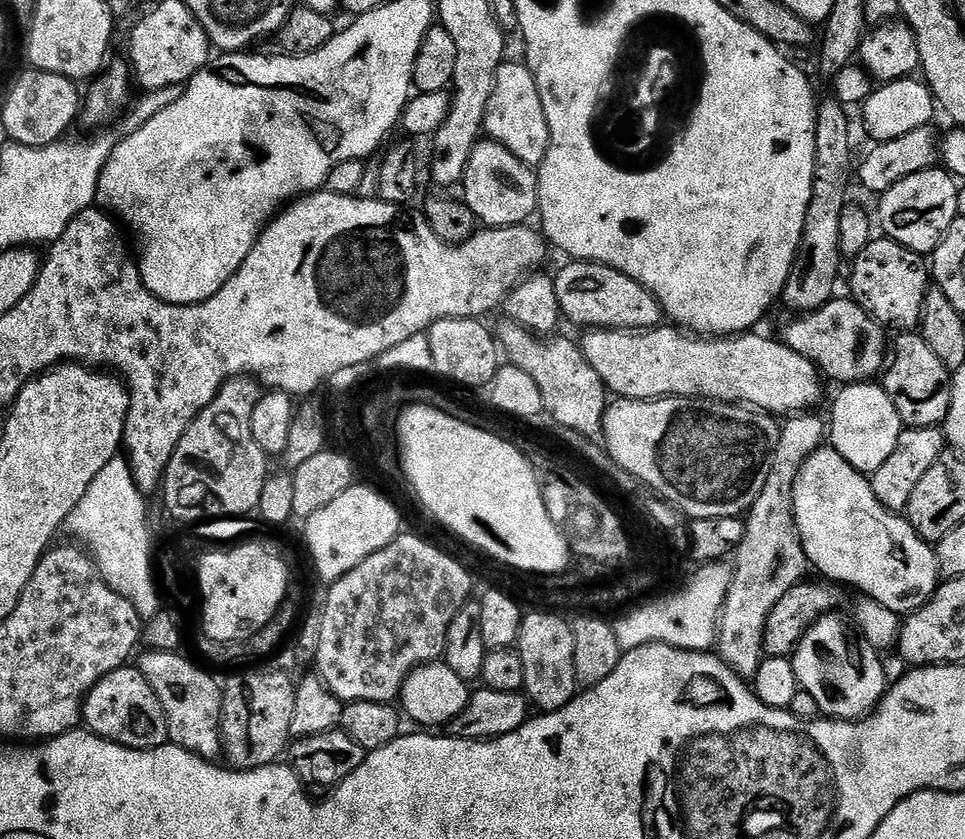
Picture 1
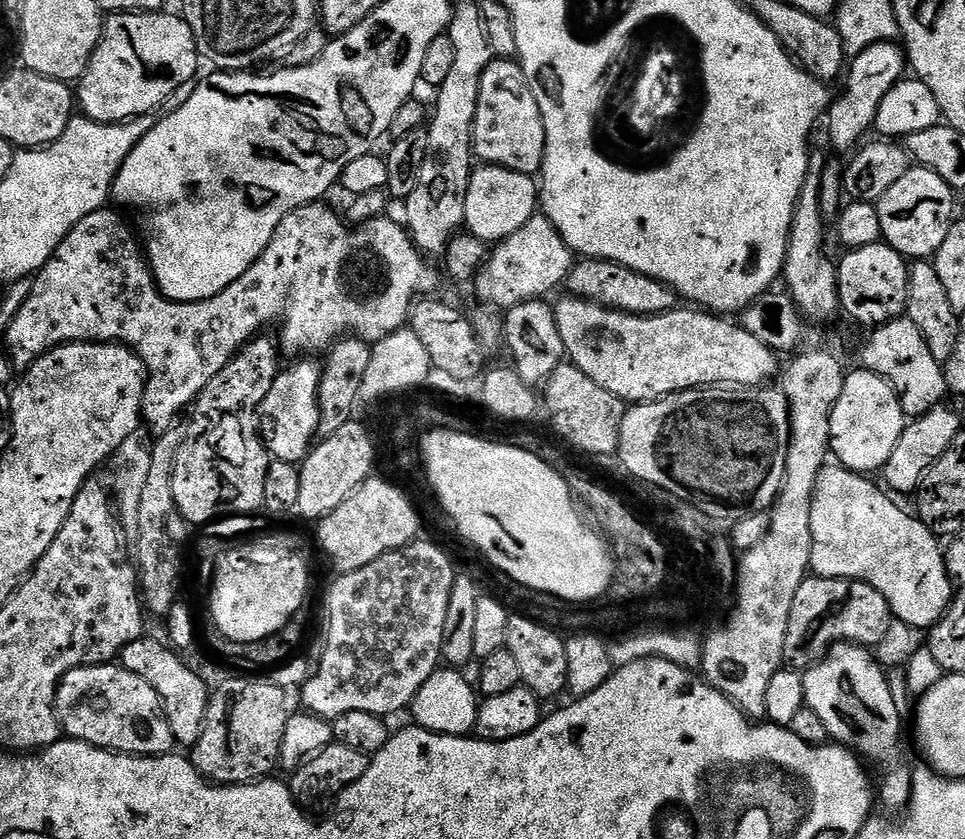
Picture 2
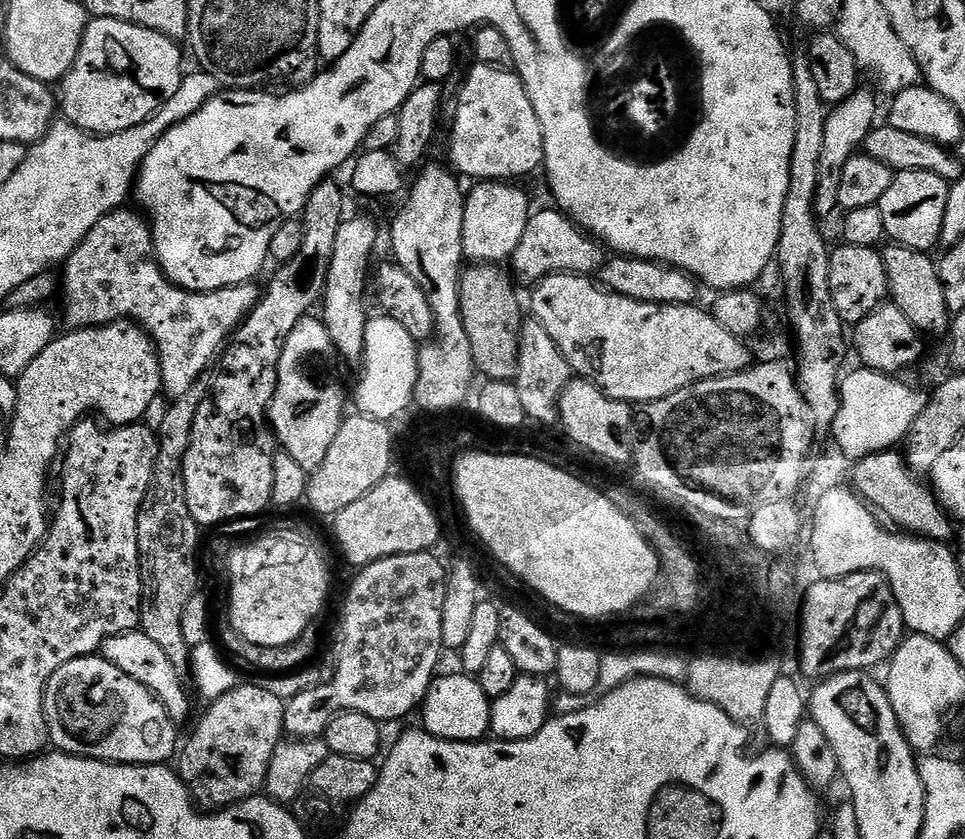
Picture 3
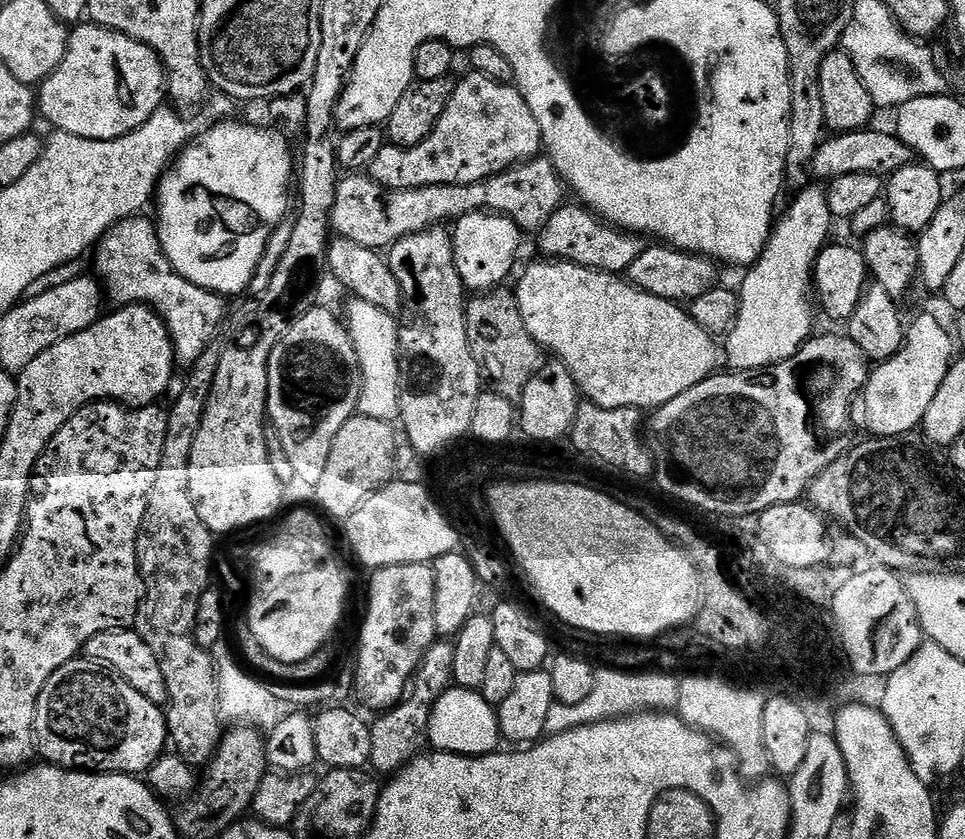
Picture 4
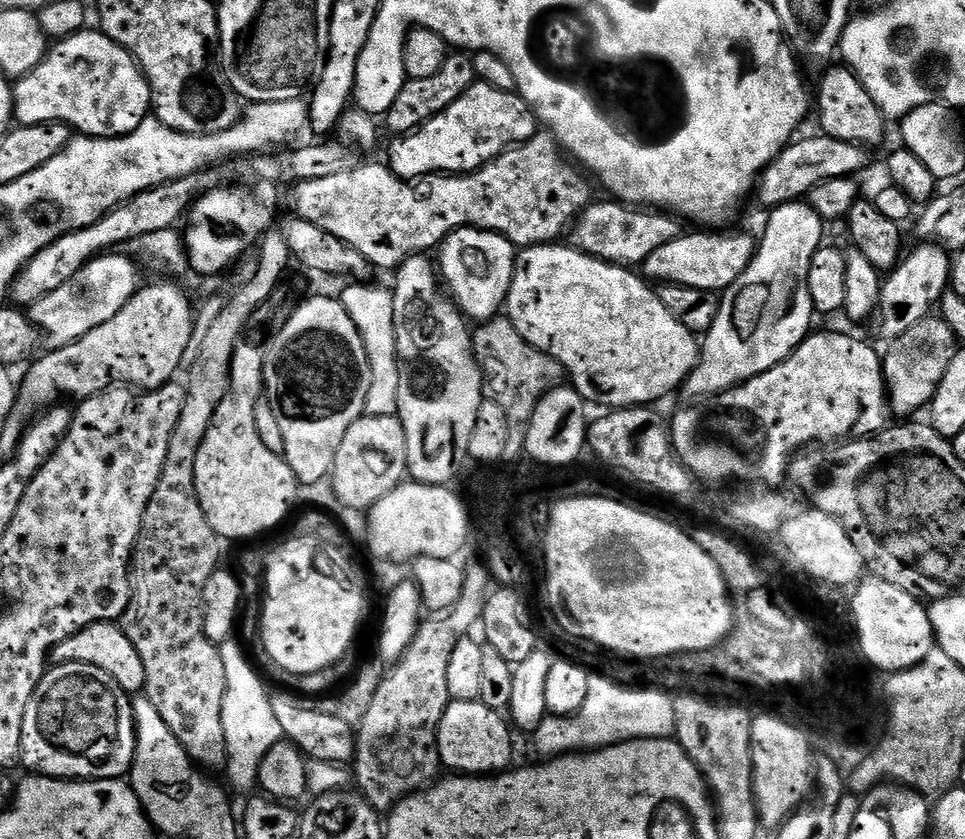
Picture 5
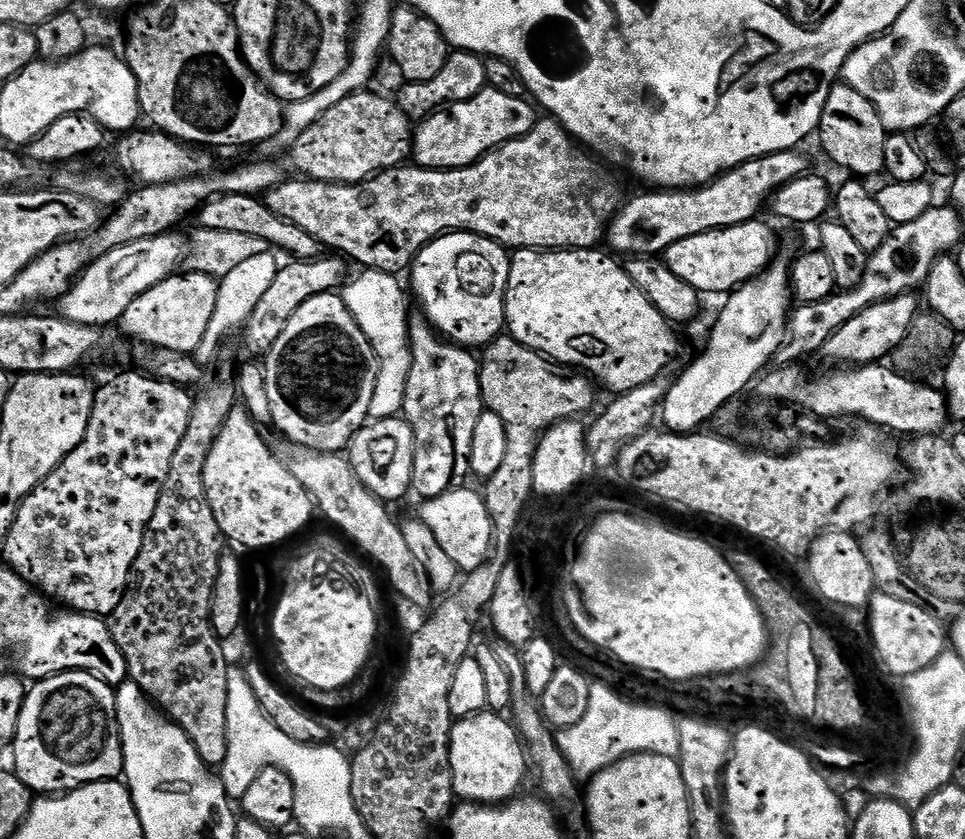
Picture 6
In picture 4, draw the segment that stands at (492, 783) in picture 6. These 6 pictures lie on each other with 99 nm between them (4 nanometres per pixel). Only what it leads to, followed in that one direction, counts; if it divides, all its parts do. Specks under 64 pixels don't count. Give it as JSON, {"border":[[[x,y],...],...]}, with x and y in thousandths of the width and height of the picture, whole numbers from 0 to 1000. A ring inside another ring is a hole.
{"border":[[[465,818],[448,843],[444,887],[453,896],[465,896],[475,901],[506,901],[520,887],[515,845],[504,838],[496,824]]]}

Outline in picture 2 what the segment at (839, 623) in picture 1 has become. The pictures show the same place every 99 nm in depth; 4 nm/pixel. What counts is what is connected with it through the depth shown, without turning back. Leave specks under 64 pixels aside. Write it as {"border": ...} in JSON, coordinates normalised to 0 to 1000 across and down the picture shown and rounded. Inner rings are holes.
{"border":[[[878,765],[862,769],[853,787],[832,802],[835,843],[827,846],[819,867],[831,884],[857,887],[861,878],[908,914],[913,925],[911,957],[913,954],[922,967],[932,969],[945,950],[945,915],[933,883],[933,844],[916,805],[917,797],[898,771]]]}

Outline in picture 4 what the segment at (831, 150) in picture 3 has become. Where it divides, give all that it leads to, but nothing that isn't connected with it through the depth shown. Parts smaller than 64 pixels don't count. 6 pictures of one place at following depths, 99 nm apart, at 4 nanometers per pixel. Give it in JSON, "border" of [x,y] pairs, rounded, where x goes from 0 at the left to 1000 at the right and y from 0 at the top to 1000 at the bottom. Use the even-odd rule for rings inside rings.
{"border":[[[838,217],[824,234],[812,259],[810,253],[803,263],[791,303],[772,323],[775,325],[765,342],[763,383],[748,410],[753,437],[764,443],[796,439],[818,429],[844,396],[841,318],[848,303],[859,290],[864,259],[853,218]]]}

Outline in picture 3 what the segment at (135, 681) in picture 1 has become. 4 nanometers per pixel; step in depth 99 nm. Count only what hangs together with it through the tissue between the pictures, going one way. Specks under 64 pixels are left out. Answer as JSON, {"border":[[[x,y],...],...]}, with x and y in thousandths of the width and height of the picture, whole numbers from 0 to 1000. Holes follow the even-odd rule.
{"border":[[[101,779],[97,782],[86,782],[77,789],[68,789],[68,794],[64,794],[64,799],[60,799],[60,803],[56,803],[56,808],[52,808],[52,813],[48,818],[48,827],[46,828],[46,855],[48,856],[48,865],[50,867],[50,881],[53,890],[60,896],[66,896],[69,901],[84,901],[90,906],[105,906],[111,911],[169,911],[175,909],[174,905],[181,902],[184,896],[184,887],[182,892],[182,868],[183,859],[176,856],[176,851],[172,851],[172,846],[168,841],[168,837],[164,837],[164,832],[155,822],[151,822],[151,818],[147,818],[147,813],[139,813],[139,808],[135,808],[135,803],[126,803],[126,799],[122,799],[122,794],[118,794],[114,789],[110,789],[108,783]]]}

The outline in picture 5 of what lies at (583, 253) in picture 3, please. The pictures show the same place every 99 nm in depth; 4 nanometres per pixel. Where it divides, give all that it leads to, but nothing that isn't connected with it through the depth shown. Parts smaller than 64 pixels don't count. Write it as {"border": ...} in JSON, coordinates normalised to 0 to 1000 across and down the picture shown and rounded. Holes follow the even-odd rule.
{"border":[[[637,236],[626,237],[630,238],[619,237],[610,243],[597,259],[591,273],[592,294],[609,305],[627,310],[629,315],[638,315],[641,319],[658,321],[666,316],[667,310],[682,298],[682,293],[690,293],[690,288],[698,288],[698,284],[707,280],[706,263],[699,256],[687,250],[652,246]]]}

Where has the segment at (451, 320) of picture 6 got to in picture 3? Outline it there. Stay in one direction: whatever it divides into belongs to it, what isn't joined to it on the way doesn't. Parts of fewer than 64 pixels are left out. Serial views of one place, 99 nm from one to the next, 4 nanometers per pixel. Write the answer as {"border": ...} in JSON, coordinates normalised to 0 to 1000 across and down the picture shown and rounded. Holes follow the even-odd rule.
{"border":[[[497,217],[492,221],[490,229],[484,230],[481,241],[481,259],[479,260],[479,293],[482,306],[486,311],[498,315],[521,316],[530,311],[533,298],[537,298],[537,288],[541,288],[541,279],[547,273],[547,234],[531,217]]]}

